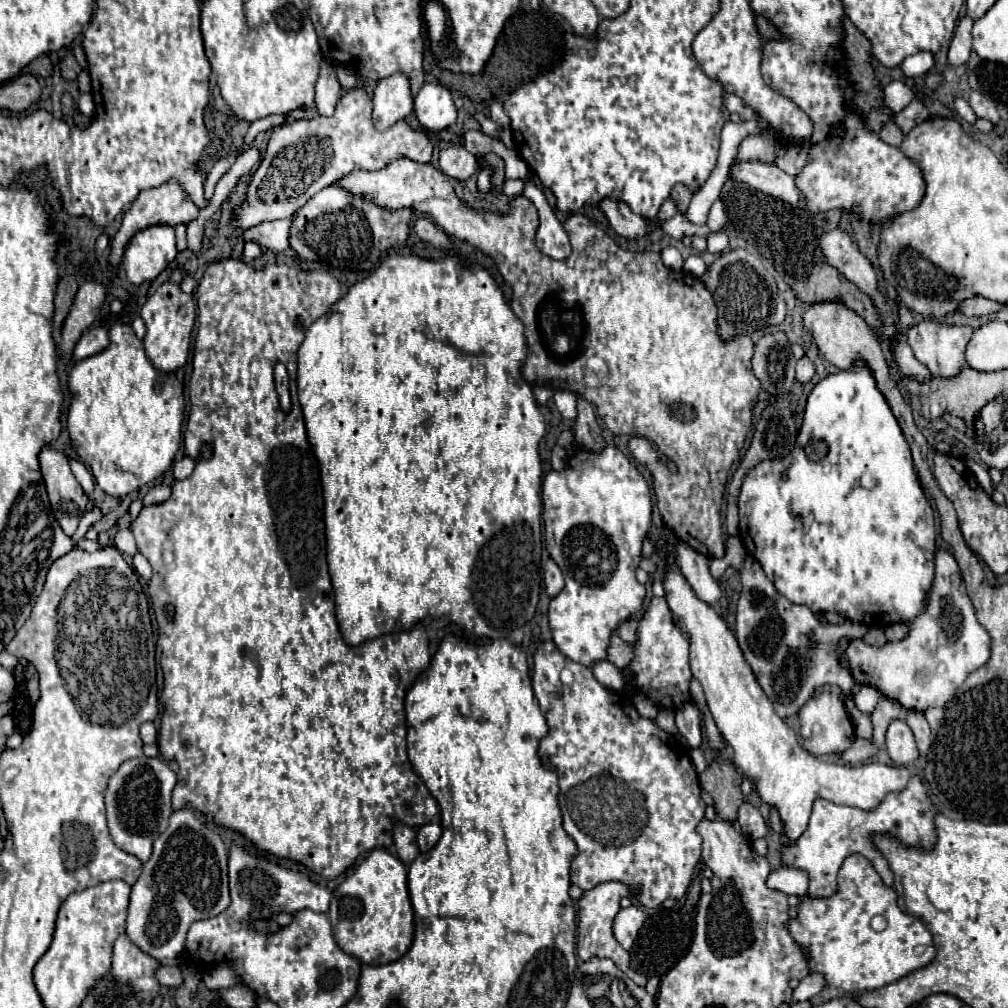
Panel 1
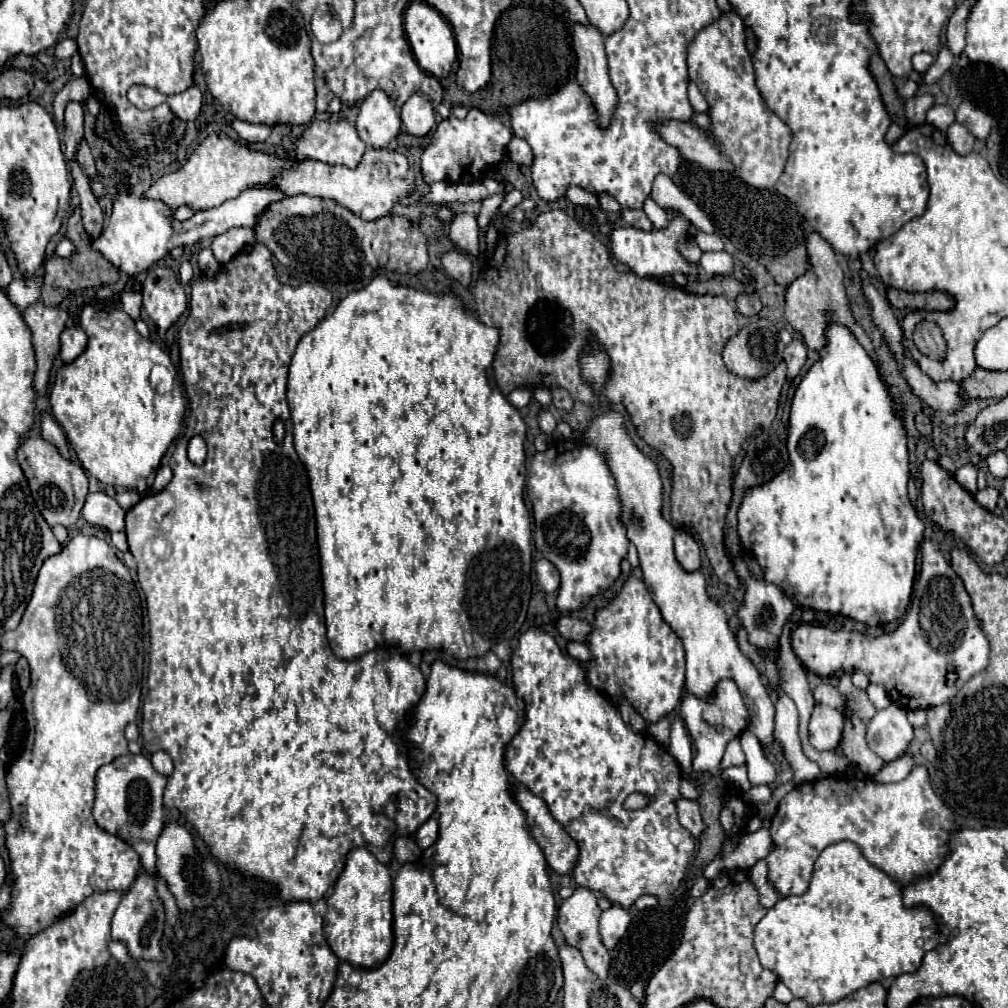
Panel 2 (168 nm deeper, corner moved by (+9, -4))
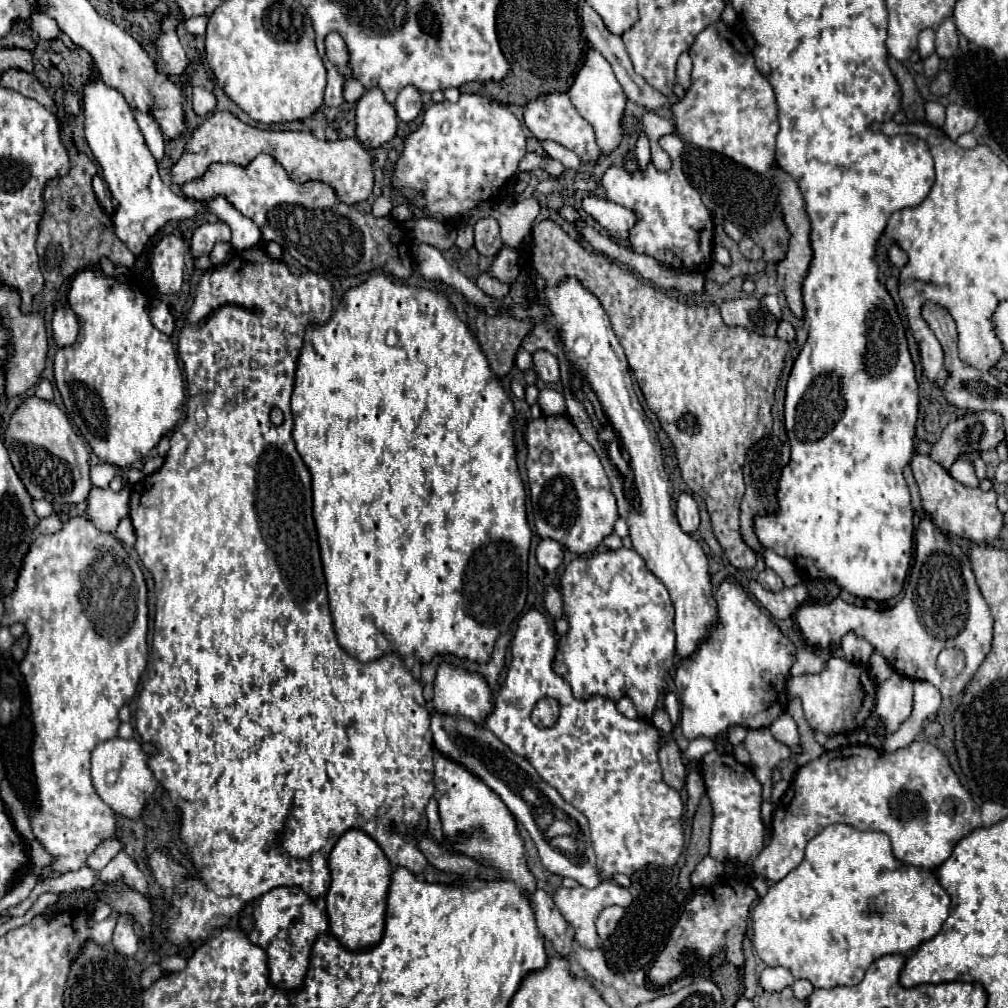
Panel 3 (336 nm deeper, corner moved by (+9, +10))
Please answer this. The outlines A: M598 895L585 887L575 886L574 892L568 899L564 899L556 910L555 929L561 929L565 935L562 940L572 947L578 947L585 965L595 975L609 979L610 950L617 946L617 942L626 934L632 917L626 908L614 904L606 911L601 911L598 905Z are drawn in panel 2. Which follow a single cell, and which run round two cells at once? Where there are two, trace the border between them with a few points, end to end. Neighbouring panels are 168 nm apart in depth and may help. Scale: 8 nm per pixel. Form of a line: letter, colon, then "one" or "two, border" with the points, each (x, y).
A: two, border (602, 911), (598, 922), (598, 935), (602, 943), (609, 950)

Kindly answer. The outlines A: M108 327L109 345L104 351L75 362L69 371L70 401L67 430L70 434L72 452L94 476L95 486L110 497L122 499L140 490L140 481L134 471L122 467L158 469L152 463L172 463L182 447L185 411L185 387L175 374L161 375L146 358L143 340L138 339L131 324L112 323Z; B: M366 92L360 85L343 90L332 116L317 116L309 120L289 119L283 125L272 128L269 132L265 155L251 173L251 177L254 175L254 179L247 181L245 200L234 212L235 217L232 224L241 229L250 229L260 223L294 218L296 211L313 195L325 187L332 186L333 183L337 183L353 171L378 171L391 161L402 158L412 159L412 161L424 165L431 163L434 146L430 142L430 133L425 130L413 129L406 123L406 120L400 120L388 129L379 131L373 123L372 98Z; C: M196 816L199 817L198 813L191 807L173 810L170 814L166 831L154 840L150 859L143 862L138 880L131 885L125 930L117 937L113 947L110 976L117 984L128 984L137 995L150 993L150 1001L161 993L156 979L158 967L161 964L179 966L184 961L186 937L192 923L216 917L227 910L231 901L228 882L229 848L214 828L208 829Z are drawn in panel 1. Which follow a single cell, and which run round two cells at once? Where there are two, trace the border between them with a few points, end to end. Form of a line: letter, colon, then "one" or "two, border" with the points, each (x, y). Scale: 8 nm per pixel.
A: one
B: one
C: two, border (124, 930), (127, 936), (141, 950), (149, 954), (160, 964)

